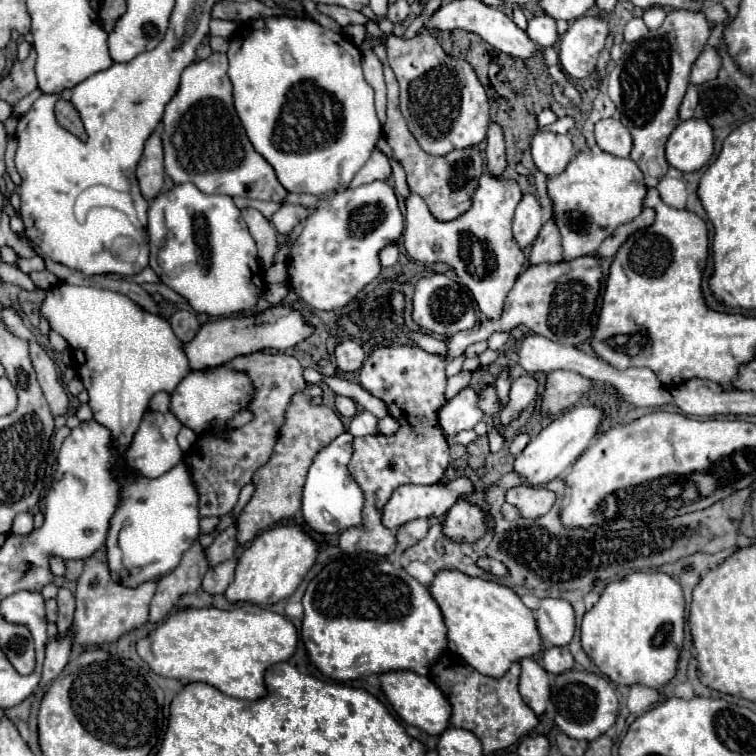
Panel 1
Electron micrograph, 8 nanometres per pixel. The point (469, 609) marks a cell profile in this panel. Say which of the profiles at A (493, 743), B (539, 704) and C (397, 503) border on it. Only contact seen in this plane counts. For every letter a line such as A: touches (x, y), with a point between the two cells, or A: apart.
A: touches (475, 668)
B: touches (527, 656)
C: apart

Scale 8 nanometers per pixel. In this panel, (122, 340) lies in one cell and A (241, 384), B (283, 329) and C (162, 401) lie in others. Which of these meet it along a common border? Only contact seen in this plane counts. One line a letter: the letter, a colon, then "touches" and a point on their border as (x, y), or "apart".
A: touches (181, 380)
B: touches (187, 357)
C: touches (154, 394)

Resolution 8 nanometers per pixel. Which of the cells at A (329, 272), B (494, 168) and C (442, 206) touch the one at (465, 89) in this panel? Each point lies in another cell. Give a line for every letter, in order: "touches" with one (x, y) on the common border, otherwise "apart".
A: apart
B: touches (486, 131)
C: touches (405, 118)

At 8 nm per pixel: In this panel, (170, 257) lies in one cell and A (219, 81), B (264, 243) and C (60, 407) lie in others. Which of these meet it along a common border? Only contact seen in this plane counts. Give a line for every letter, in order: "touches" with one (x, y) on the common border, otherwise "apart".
A: touches (202, 191)
B: touches (253, 239)
C: apart

